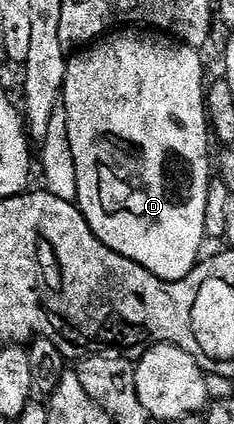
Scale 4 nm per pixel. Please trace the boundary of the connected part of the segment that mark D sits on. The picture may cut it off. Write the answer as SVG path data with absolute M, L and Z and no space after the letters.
M127 28L122 32L111 32L98 39L94 44L80 49L76 58L67 63L65 80L63 81L62 105L65 107L67 127L69 128L69 144L73 148L73 160L77 164L77 205L85 216L89 228L113 252L133 260L144 266L153 276L166 282L179 282L189 272L193 272L204 253L203 242L207 238L205 228L205 208L209 204L209 188L213 177L213 154L211 158L211 142L213 134L209 129L207 117L207 95L205 82L203 86L203 58L198 49L176 40L163 32L152 32L147 28Z

